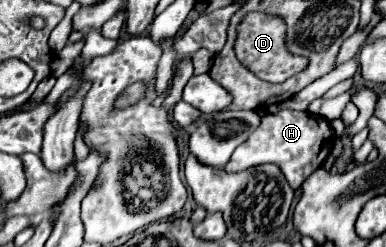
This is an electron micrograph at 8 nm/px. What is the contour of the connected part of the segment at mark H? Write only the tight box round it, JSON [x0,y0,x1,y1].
[226,110,334,190]

